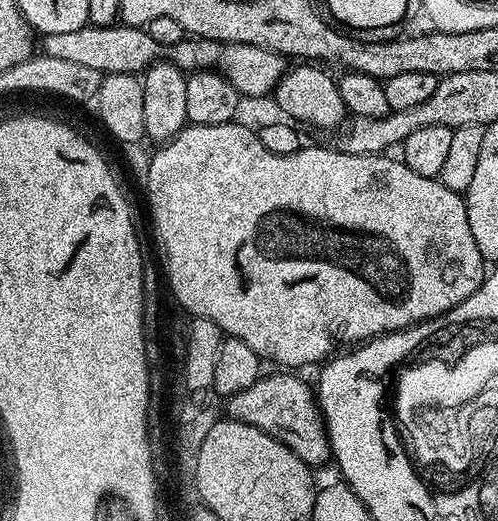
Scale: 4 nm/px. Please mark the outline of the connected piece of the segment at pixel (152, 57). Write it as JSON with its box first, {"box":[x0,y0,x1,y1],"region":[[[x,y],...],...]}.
{"box":[43,25,162,76],"region":[[[86,25],[82,29],[73,29],[71,33],[50,33],[43,36],[43,54],[59,57],[62,61],[74,61],[77,65],[86,65],[89,69],[98,69],[101,76],[114,73],[136,75],[143,73],[161,58],[162,49],[154,37],[142,27],[113,25],[94,27]]]}

